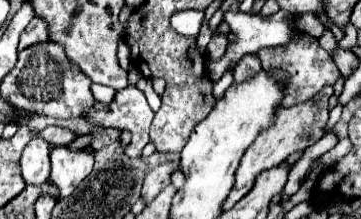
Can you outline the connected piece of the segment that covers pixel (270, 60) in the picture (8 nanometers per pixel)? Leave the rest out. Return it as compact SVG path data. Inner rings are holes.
M307 33L295 35L293 43L287 43L285 47L261 49L257 55L259 55L263 67L285 67L285 71L289 71L289 79L293 79L293 83L289 83L289 95L285 97L283 107L305 103L305 101L313 99L325 85L335 85L337 79L341 77L341 73L337 71L331 55L327 51L323 51L317 45L317 39L307 35Z

